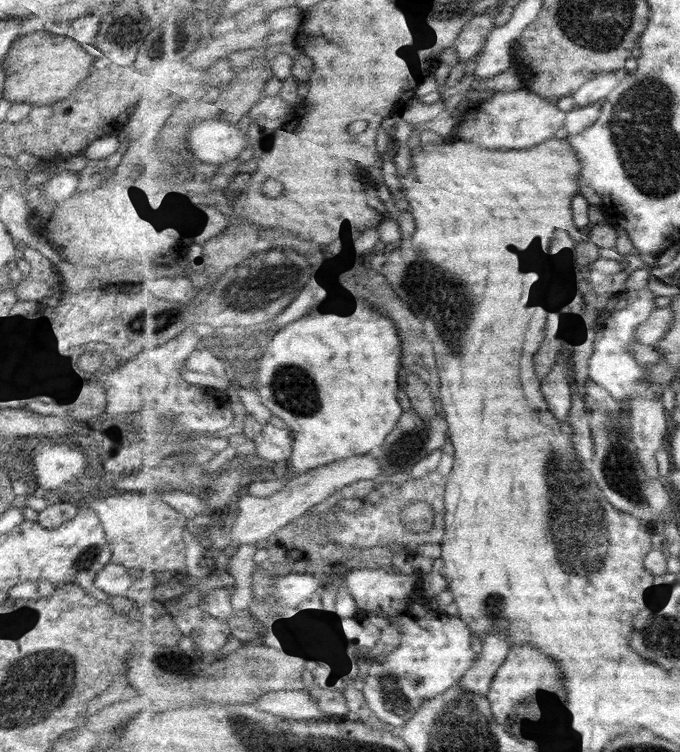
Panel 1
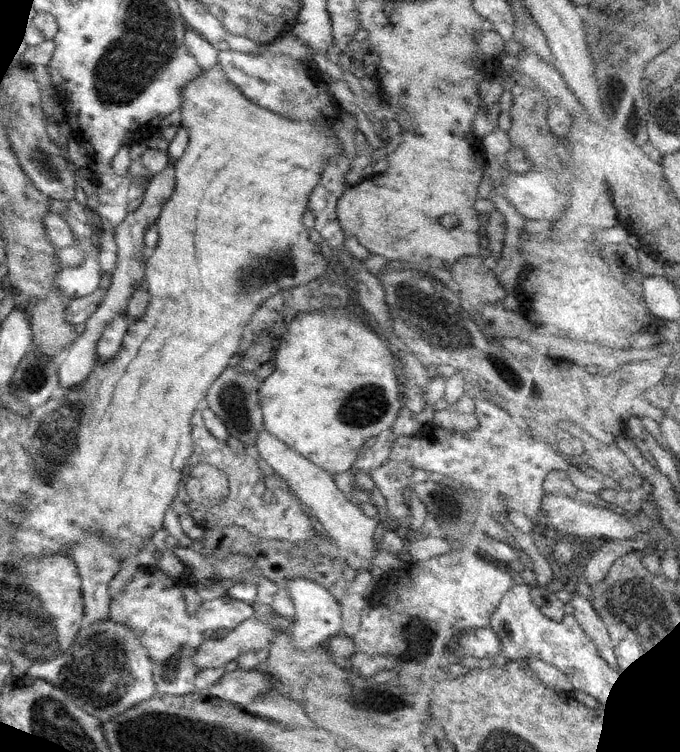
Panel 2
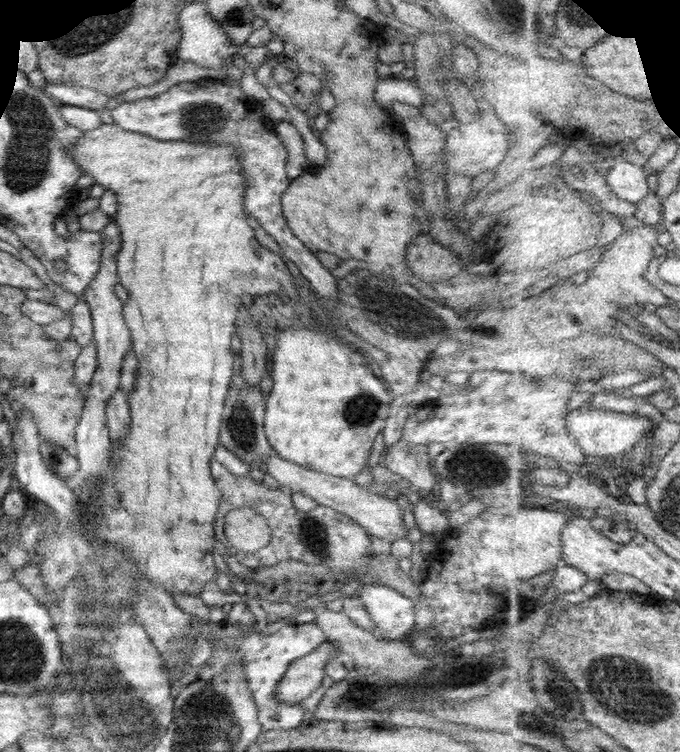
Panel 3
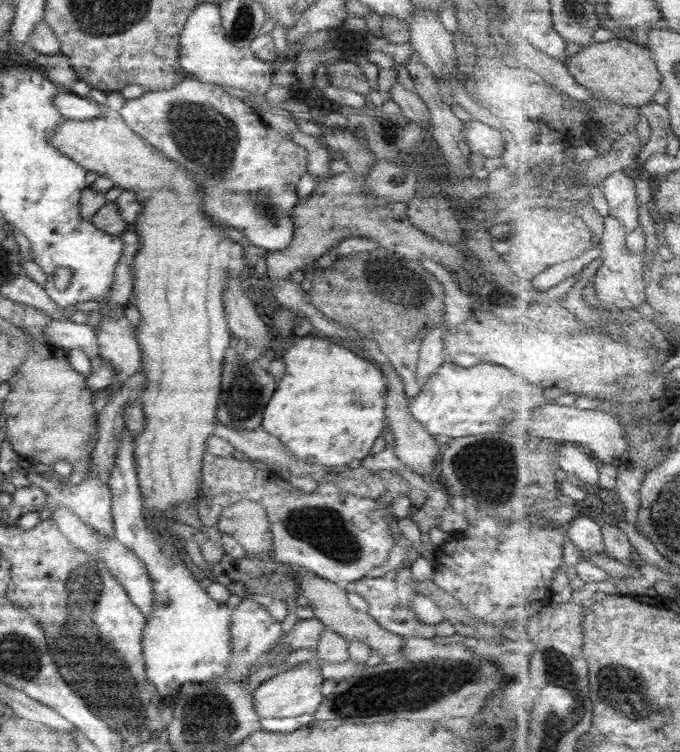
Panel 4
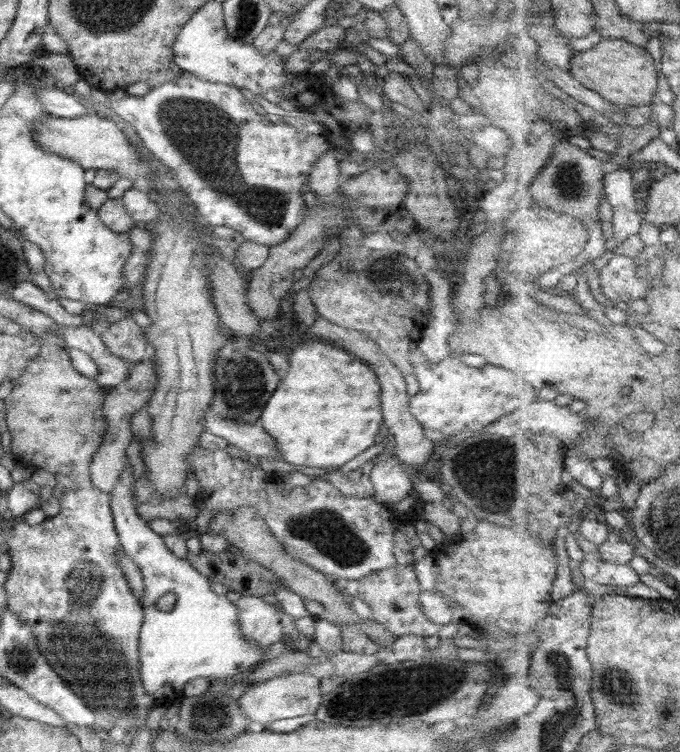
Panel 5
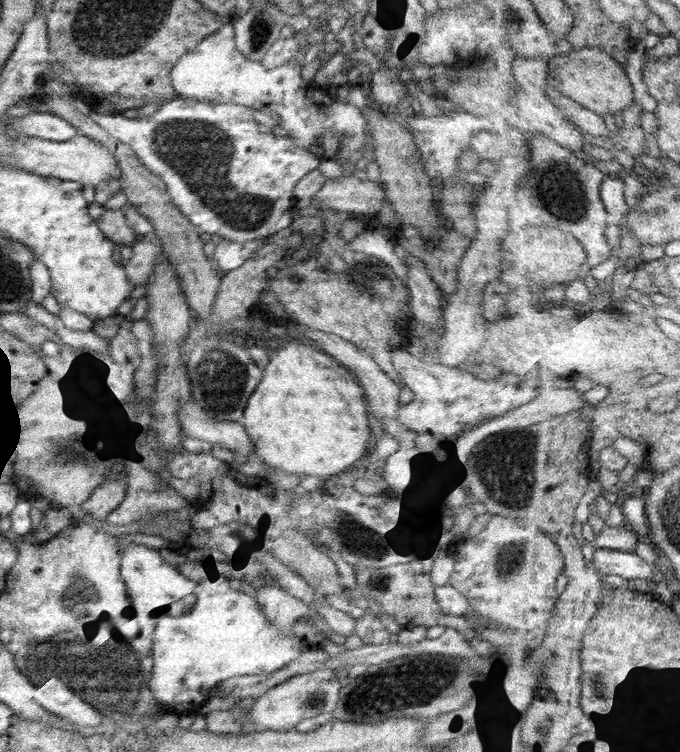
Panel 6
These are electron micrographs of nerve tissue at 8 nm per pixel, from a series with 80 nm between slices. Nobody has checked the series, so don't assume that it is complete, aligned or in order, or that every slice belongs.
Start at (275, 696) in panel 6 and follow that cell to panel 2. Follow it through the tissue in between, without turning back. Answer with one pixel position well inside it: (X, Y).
(256, 634)

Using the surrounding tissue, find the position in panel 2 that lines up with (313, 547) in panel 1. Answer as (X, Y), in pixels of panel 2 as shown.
(297, 547)

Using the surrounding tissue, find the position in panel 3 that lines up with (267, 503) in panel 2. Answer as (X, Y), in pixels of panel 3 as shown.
(305, 528)

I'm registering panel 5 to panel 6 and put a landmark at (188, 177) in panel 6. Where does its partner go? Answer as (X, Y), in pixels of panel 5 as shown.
(194, 161)

